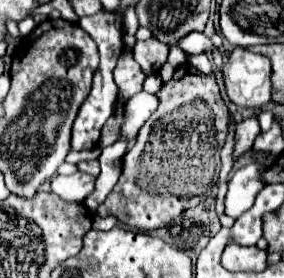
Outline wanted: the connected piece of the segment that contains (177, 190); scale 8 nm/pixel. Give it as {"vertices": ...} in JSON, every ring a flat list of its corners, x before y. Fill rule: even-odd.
{"vertices":[[189,64,179,66,175,70,175,76,169,82,165,82,155,96,159,98,159,108,141,126,135,144,123,156,123,172,119,182,115,184,107,200,97,208,97,214,101,218,115,216,121,224,137,228,141,232,167,226,183,210,193,208,201,204,207,196,211,196,219,180,221,148,229,134,229,110,219,94,215,74,201,74,199,70,193,70,193,66]]}

